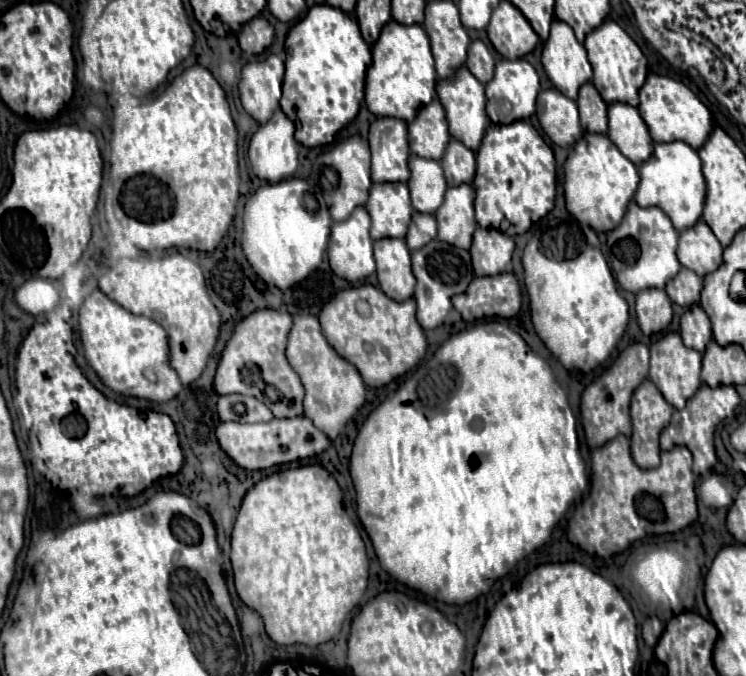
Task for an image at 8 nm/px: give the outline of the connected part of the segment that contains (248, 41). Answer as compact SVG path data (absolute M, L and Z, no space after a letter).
M255 17L255 19L247 21L247 23L239 29L237 39L239 39L239 47L241 47L245 53L261 55L261 53L273 43L273 27L269 25L267 19Z

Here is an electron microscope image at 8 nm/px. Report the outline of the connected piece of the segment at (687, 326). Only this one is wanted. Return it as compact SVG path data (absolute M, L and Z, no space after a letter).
M691 305L683 315L681 315L681 339L687 347L703 353L707 343L713 339L711 333L711 321L707 317L707 313L701 309L701 305Z

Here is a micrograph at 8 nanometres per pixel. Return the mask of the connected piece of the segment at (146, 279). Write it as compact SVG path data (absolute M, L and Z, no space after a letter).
M181 253L159 259L125 257L99 279L99 289L111 301L117 301L135 315L145 315L157 321L167 331L169 365L173 365L185 387L203 373L219 335L219 313L209 299L203 271L195 261Z

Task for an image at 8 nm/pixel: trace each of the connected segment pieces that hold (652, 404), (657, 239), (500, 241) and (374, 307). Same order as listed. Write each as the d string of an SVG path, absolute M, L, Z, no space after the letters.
M649 379L635 389L631 399L631 455L641 469L659 465L659 433L667 427L671 413L673 407Z
M635 201L627 205L625 217L617 229L607 233L607 261L615 273L617 283L631 293L657 287L663 289L665 283L677 275L681 263L677 261L677 231L669 217L657 207L639 207Z
M477 227L473 233L471 261L475 275L497 275L511 267L515 243L497 229Z
M359 285L359 287L349 287L349 289L337 291L335 297L321 309L319 323L321 323L327 343L335 349L335 353L339 357L343 357L345 361L349 361L351 365L357 367L365 385L369 385L369 387L383 387L383 385L391 383L393 379L405 375L419 363L419 359L427 351L425 333L415 319L415 301L407 299L407 301L397 303L397 301L389 299L385 293L381 293L379 287L373 287L373 285Z

